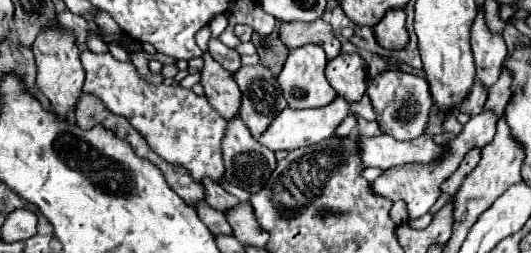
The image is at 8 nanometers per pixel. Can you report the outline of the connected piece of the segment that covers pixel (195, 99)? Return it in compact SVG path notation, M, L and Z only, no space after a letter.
M85 49L81 53L81 63L87 71L83 91L99 97L111 113L127 117L129 123L133 125L133 129L137 129L141 133L141 137L147 141L147 145L161 159L165 159L169 165L179 165L179 167L187 169L197 183L201 183L205 177L215 183L223 183L225 165L223 165L223 153L221 153L221 137L225 137L227 121L221 115L217 115L217 111L209 105L209 101L205 97L199 97L191 89L183 89L181 85L167 87L167 85L145 83L131 63L119 63L113 59L111 53L97 55L97 53L91 53L89 49Z

